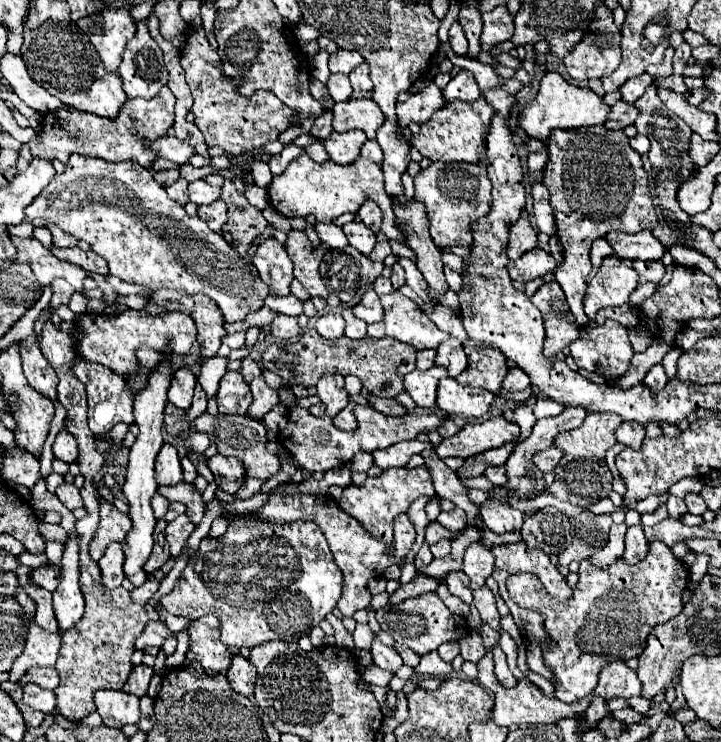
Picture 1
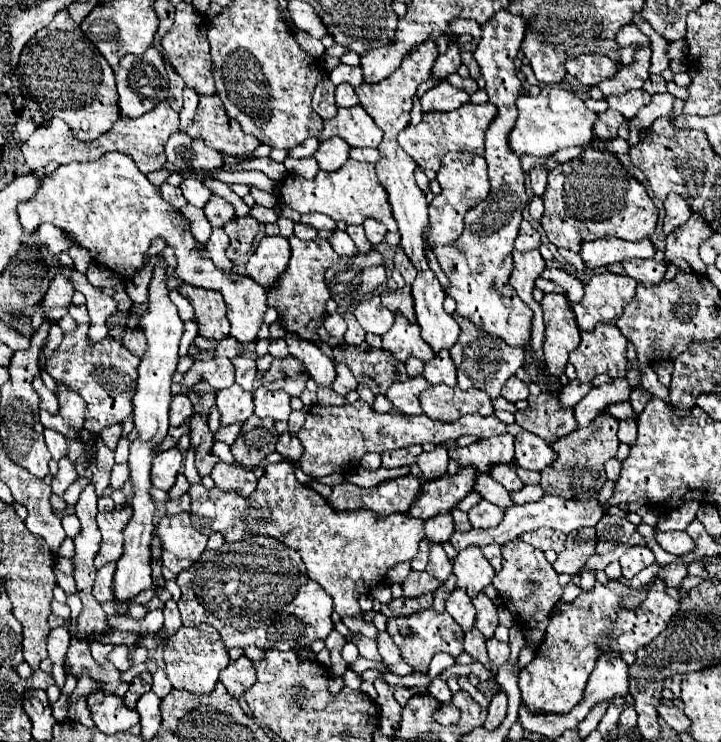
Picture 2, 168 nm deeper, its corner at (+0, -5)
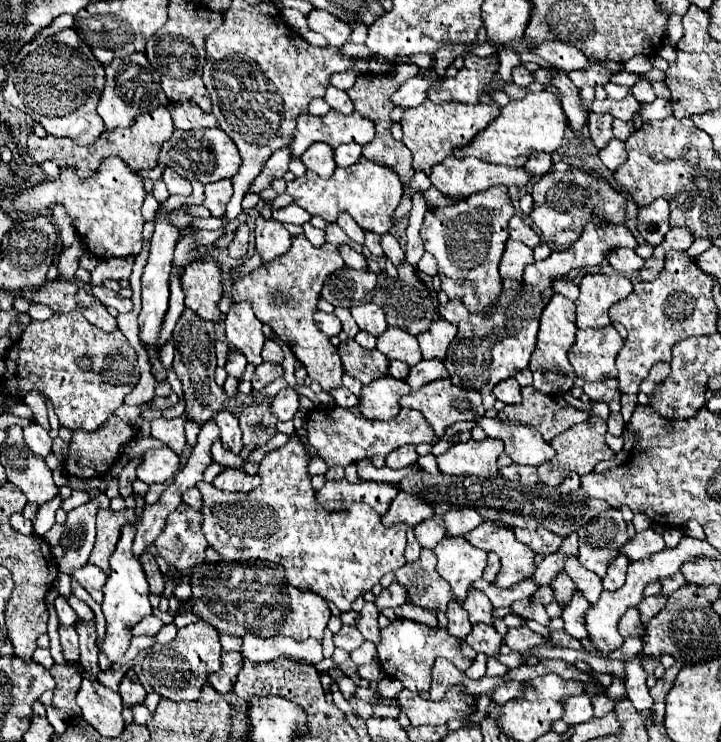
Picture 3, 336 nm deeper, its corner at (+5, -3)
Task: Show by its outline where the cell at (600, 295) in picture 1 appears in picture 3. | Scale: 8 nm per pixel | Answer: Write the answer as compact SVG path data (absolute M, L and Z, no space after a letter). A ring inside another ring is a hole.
M586 274L576 300L578 328L604 328L610 324L608 308L632 292L632 282L622 274Z

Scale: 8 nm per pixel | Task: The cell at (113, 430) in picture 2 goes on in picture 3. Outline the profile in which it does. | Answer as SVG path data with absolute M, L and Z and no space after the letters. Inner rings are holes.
M110 416L98 430L94 432L74 432L72 440L70 440L70 448L68 448L68 458L64 464L64 470L70 476L76 478L102 478L106 476L106 472L110 470L110 466L116 462L116 458L120 456L120 448L134 436L134 428L124 424L118 416Z

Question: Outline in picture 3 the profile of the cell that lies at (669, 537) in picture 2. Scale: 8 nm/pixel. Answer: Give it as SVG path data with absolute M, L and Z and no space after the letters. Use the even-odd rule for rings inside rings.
M648 528L648 530L636 534L634 538L630 538L620 552L626 554L630 560L640 560L640 558L656 554L656 552L660 552L664 548L666 548L664 538L658 532L654 532L652 528Z

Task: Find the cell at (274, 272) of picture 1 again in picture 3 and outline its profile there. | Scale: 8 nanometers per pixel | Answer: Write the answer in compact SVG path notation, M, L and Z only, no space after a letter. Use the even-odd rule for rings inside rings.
M256 220L256 252L260 254L262 262L270 262L290 248L290 234L288 230L276 220Z

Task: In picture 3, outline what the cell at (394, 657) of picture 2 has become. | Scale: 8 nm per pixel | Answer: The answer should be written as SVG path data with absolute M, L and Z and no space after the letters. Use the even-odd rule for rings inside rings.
M366 602L360 612L360 622L356 628L362 632L362 636L374 644L380 642L380 628L378 628L378 608L374 602Z

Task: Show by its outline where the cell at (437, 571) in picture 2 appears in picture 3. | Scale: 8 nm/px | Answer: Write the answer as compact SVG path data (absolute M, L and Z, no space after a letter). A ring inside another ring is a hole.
M422 548L416 562L406 562L396 572L396 580L406 588L408 602L420 604L430 610L446 610L446 604L454 600L448 582L436 572L436 554Z

